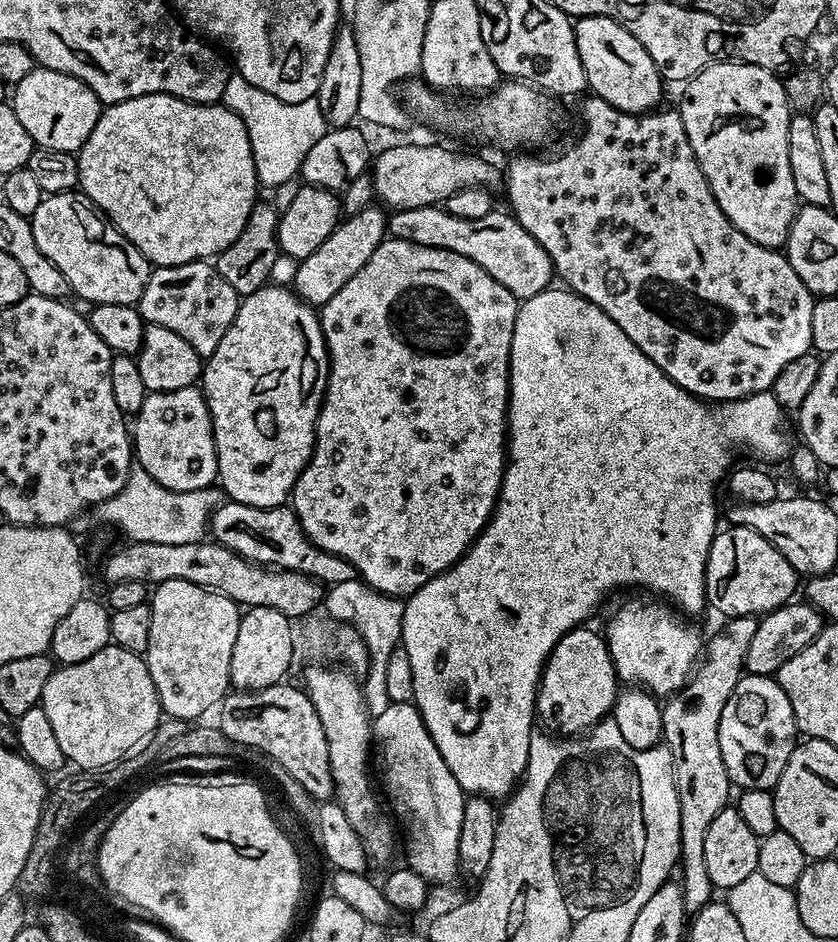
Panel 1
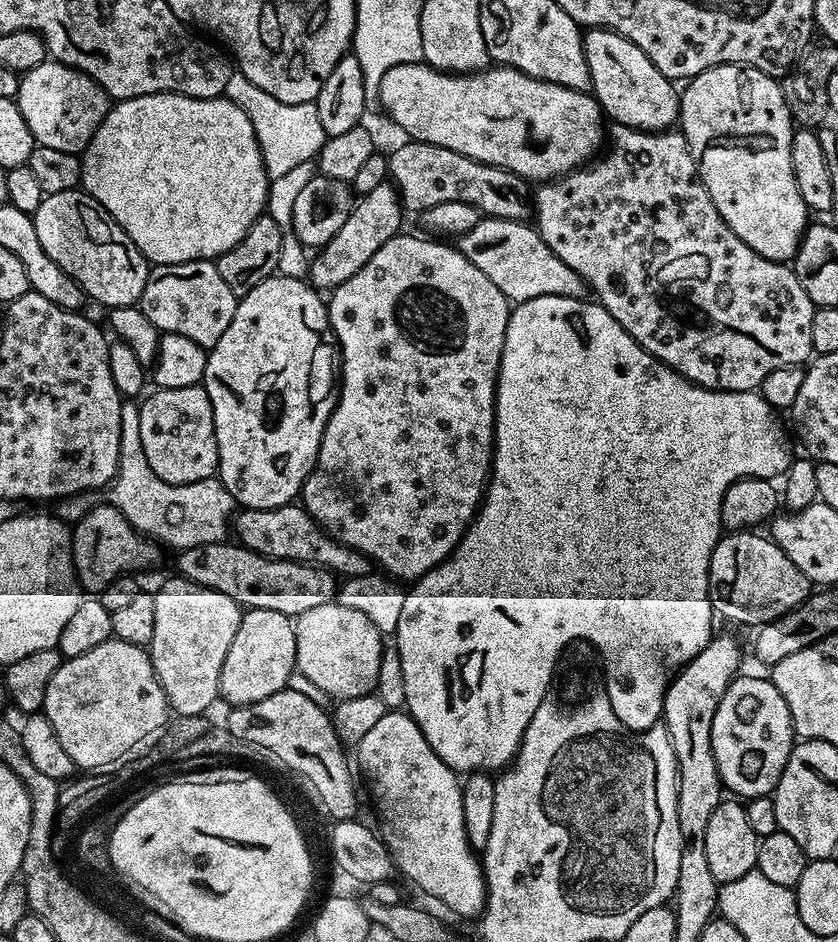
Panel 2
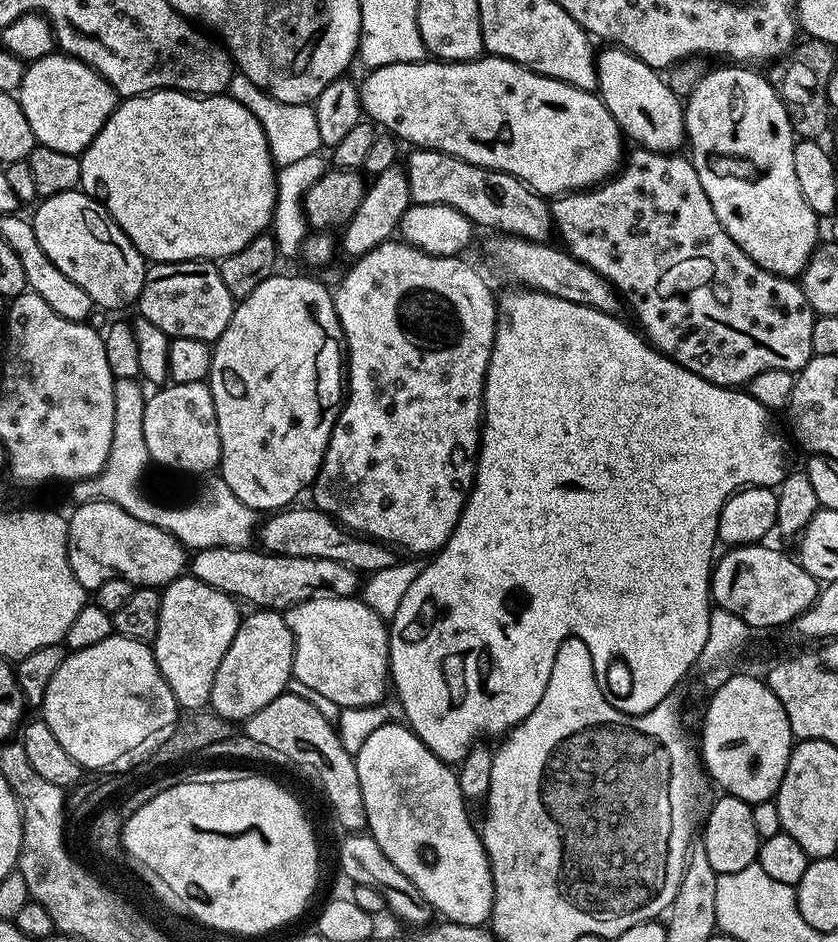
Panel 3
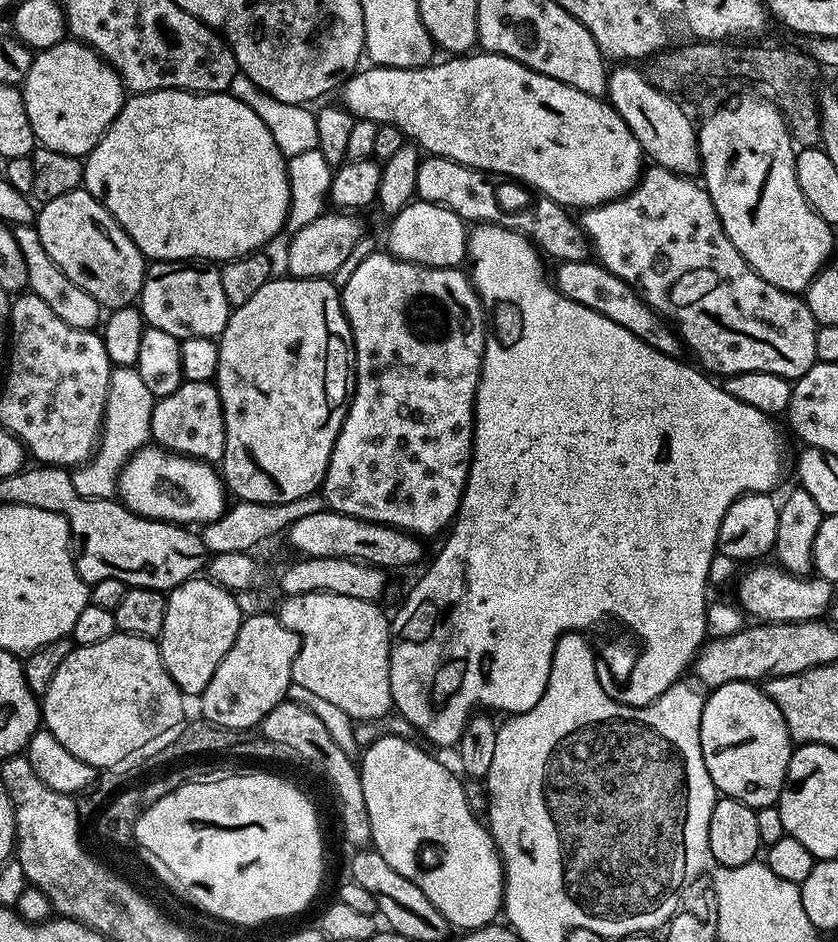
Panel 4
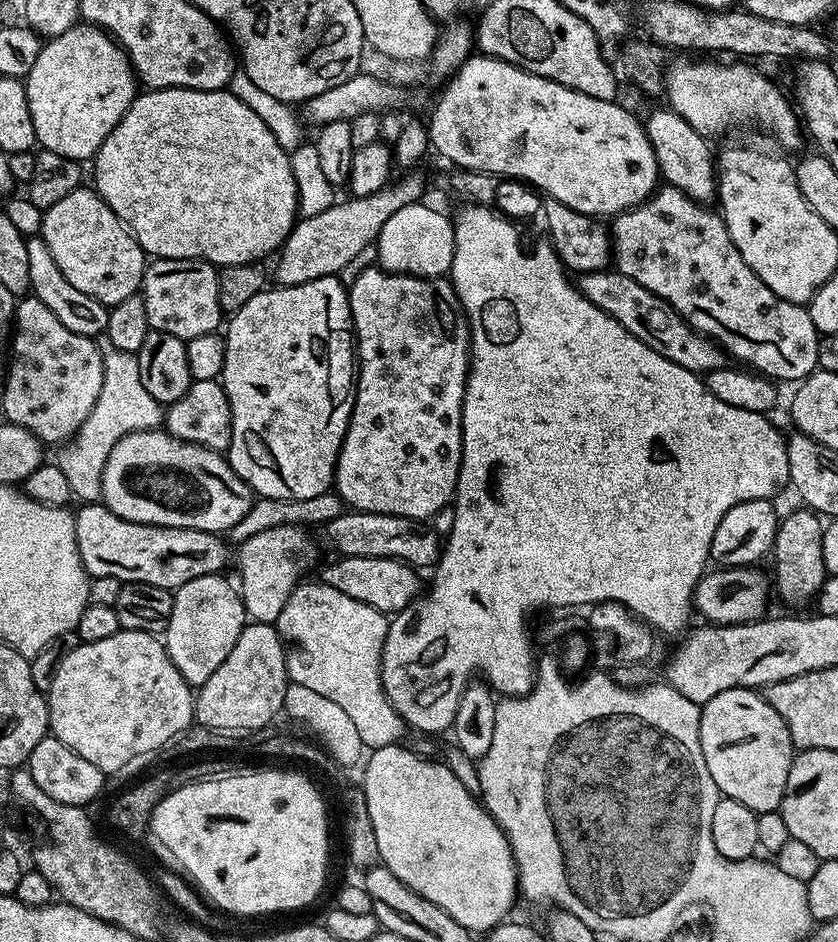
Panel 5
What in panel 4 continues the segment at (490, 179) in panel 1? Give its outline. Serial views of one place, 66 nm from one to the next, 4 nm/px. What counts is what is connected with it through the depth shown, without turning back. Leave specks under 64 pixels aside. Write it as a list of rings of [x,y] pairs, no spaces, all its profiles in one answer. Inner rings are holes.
[[[425,155],[418,166],[416,196],[431,204],[441,204],[466,222],[476,224],[500,223],[503,228],[514,228],[527,236],[545,257],[553,256],[553,261],[587,260],[590,256],[590,245],[584,229],[574,219],[573,213],[563,204],[547,198],[536,198],[529,208],[521,212],[504,212],[496,201],[496,192],[488,185],[489,173],[478,168],[454,162],[445,156]]]

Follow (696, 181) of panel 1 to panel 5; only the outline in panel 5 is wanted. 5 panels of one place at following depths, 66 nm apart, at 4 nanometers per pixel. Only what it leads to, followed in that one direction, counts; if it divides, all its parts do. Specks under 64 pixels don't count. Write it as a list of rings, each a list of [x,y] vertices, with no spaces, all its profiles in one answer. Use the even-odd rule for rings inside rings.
[[[671,186],[657,187],[647,200],[643,200],[641,204],[630,210],[621,212],[611,221],[610,256],[614,261],[615,271],[626,274],[626,278],[634,278],[634,282],[638,282],[642,286],[646,286],[646,290],[658,294],[658,298],[667,302],[690,327],[715,340],[731,359],[733,356],[736,359],[733,361],[739,362],[741,365],[747,366],[749,369],[755,370],[776,382],[781,382],[780,380],[792,380],[791,382],[803,380],[805,376],[817,371],[816,359],[818,358],[818,342],[821,337],[820,333],[816,331],[814,322],[810,322],[807,307],[794,302],[786,302],[786,298],[778,298],[778,294],[774,294],[774,290],[770,290],[770,286],[766,286],[766,282],[762,282],[762,278],[758,278],[758,274],[754,274],[754,270],[750,270],[750,266],[746,266],[742,254],[738,254],[738,250],[726,230],[724,217],[717,214],[713,209],[712,213],[710,209],[711,207],[700,204],[698,201],[690,199],[686,194],[682,194],[682,190]]]

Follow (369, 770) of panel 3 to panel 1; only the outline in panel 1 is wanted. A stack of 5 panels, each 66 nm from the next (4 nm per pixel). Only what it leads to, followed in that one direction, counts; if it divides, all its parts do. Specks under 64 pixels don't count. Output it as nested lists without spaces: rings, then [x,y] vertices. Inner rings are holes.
[[[411,702],[389,704],[382,714],[372,720],[372,743],[375,751],[380,751],[380,764],[384,767],[383,791],[386,796],[388,791],[387,799],[390,801],[391,811],[395,819],[399,823],[401,820],[408,831],[407,867],[414,869],[429,885],[450,883],[452,872],[460,872],[458,833],[462,831],[462,810],[466,793],[458,786],[454,774],[450,774],[450,766],[442,762],[442,754],[438,754],[438,746],[434,746],[434,738],[430,738],[416,705]]]

